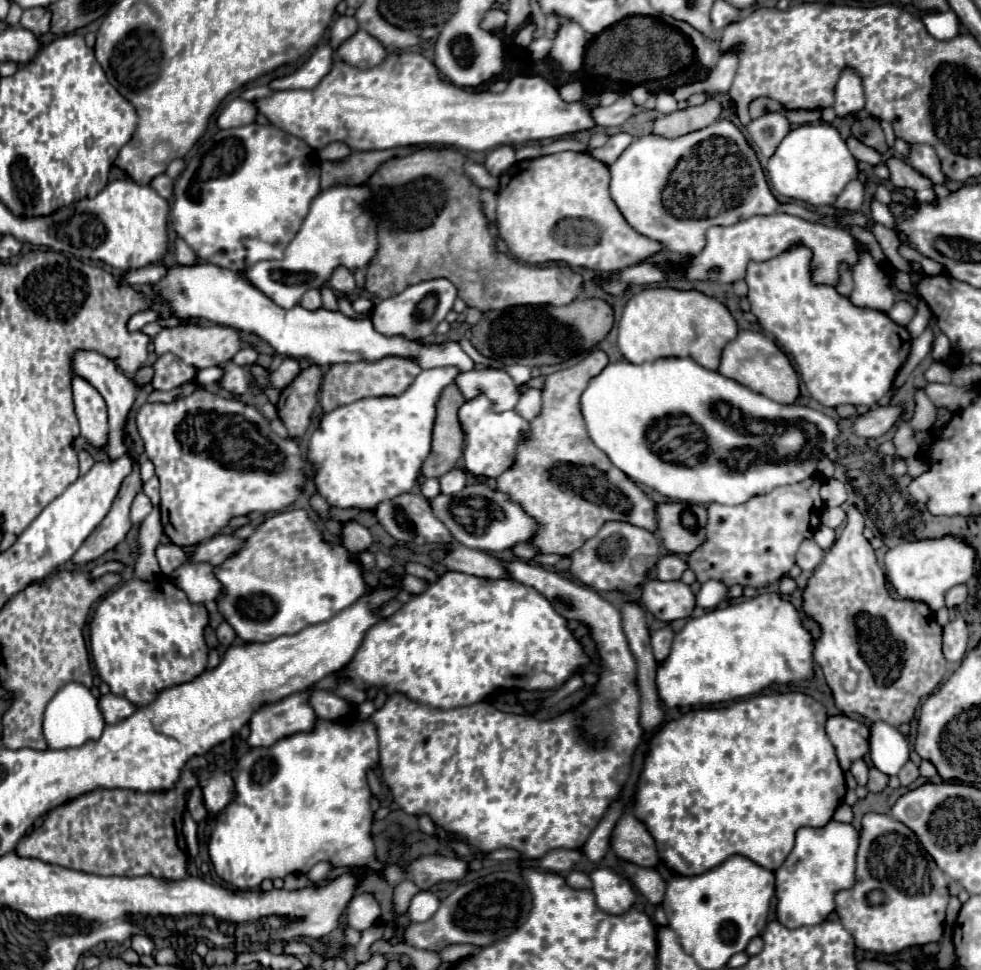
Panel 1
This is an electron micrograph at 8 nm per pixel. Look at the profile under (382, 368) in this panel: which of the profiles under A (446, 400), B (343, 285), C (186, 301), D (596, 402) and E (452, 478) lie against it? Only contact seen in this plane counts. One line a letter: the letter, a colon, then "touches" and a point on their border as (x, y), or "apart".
A: apart
B: apart
C: touches (380, 358)
D: apart
E: apart

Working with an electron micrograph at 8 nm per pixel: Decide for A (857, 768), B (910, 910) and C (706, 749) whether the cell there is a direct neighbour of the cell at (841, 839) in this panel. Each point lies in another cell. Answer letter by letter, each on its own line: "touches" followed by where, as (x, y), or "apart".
A: apart
B: touches (854, 873)
C: touches (795, 840)

